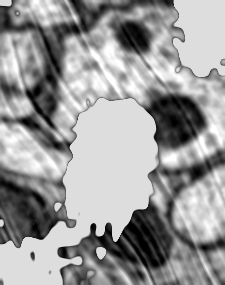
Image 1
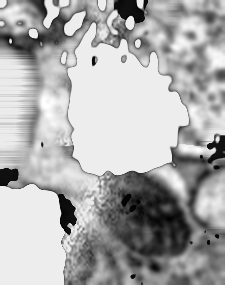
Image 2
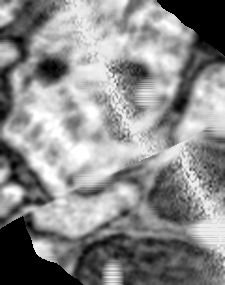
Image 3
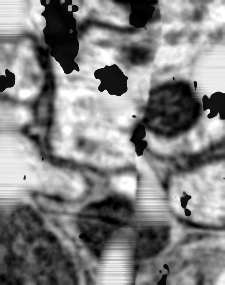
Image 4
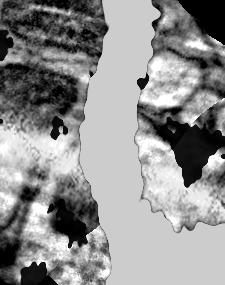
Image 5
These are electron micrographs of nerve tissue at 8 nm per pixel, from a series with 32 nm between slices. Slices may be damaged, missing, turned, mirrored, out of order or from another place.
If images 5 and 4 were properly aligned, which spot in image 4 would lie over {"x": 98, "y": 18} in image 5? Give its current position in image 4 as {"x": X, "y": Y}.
{"x": 9, "y": 244}

